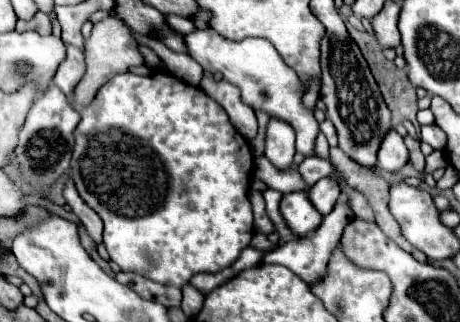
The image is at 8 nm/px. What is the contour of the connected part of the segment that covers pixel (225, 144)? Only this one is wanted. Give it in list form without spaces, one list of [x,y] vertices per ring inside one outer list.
[[[126,72],[110,78],[80,116],[82,120],[74,130],[70,176],[80,198],[104,222],[104,246],[110,260],[124,272],[136,272],[178,288],[198,272],[220,272],[236,262],[254,232],[246,196],[254,154],[216,100],[168,72],[150,76]]]

